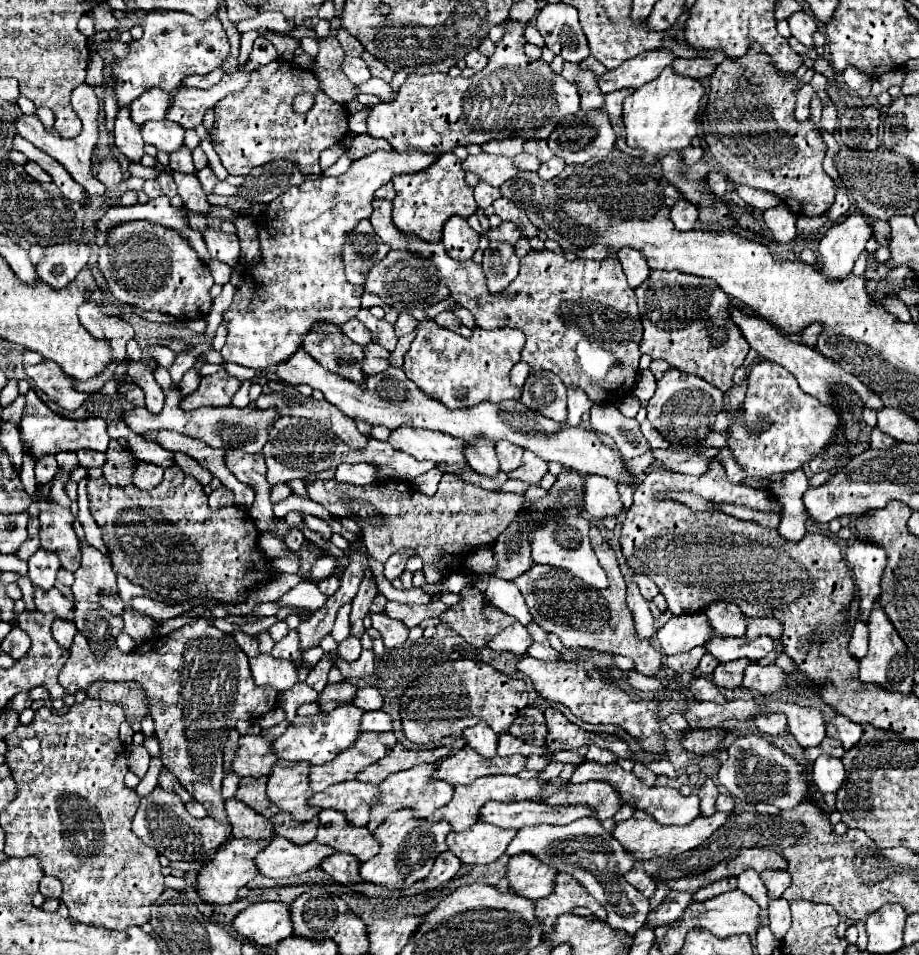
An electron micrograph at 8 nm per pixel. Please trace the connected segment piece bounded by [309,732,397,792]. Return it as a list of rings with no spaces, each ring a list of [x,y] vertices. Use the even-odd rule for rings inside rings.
[[[363,732],[359,740],[347,752],[341,752],[335,760],[323,764],[323,766],[311,766],[309,768],[309,784],[313,792],[321,792],[331,784],[355,780],[357,772],[365,766],[373,764],[375,760],[381,760],[387,756],[387,752],[397,744],[393,732]]]

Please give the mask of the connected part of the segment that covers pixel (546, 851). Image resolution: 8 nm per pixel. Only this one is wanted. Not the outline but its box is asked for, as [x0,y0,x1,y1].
[507,818,651,934]

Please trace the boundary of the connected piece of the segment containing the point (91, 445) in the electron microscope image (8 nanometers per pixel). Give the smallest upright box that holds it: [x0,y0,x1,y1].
[19,390,109,460]

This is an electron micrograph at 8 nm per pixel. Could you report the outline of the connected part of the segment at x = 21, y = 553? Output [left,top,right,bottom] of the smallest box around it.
[15,536,41,560]

